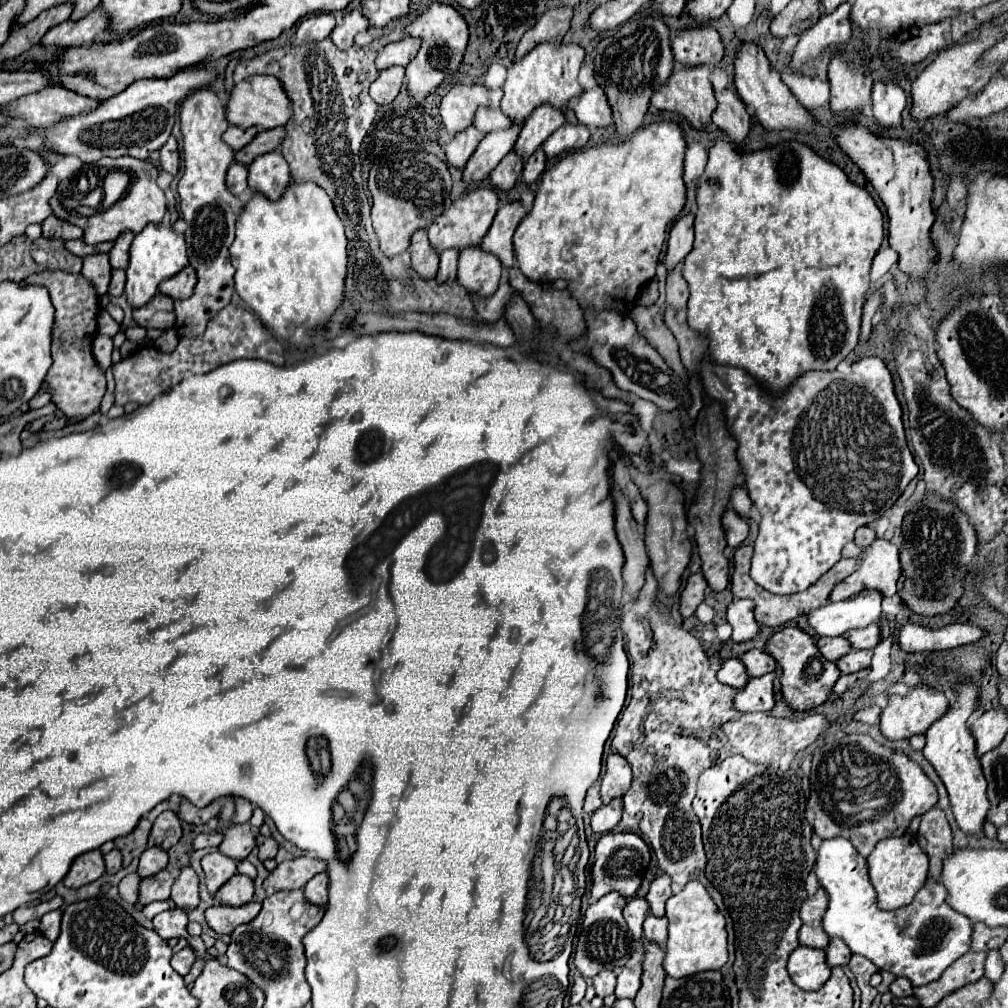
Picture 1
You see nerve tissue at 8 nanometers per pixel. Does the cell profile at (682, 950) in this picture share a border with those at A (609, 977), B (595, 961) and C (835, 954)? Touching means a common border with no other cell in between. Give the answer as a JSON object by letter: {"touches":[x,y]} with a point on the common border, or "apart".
{"A":"apart","B":"apart","C":"apart"}

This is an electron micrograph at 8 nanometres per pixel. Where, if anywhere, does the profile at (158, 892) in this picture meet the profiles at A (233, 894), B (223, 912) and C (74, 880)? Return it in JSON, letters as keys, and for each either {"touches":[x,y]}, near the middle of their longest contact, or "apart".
{"A":"apart","B":"apart","C":"apart"}

